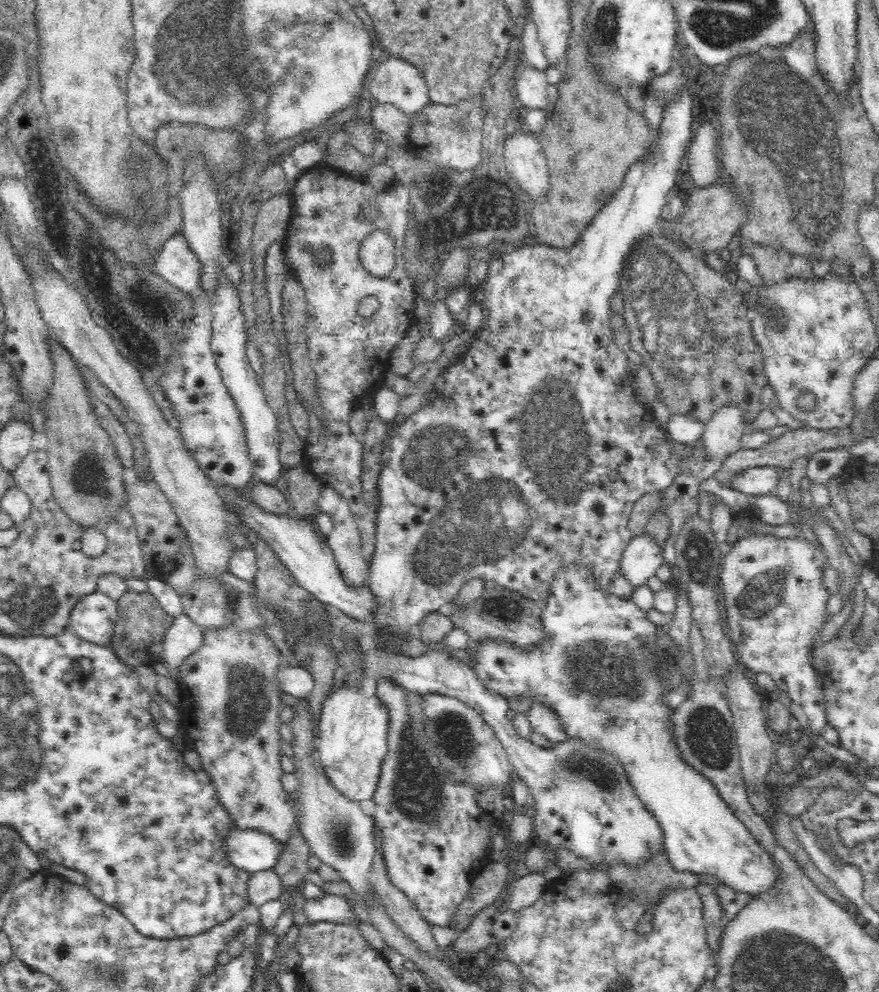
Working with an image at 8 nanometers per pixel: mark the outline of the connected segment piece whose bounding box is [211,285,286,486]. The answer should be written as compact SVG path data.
M222 285L216 290L216 298L212 304L213 322L211 328L211 351L222 377L224 387L228 390L234 407L240 414L244 428L252 474L258 476L259 482L266 486L276 486L286 469L282 464L282 432L277 415L265 395L261 378L250 367L246 357L246 340L243 318L239 309L239 300L234 285Z

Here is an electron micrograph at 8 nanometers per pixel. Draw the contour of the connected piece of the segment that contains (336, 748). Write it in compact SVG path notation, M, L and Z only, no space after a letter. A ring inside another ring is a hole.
M341 687L330 694L322 712L316 749L328 784L339 796L354 804L372 799L380 776L380 761L385 753L385 708L379 704L375 694L367 697L361 690Z

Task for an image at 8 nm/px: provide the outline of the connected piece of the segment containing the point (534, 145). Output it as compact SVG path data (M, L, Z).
M524 129L506 135L500 156L507 171L536 198L547 187L547 166L540 134Z

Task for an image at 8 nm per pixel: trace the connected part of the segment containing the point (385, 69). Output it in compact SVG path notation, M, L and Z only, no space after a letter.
M396 55L388 56L384 62L371 70L365 84L365 97L370 101L372 108L382 104L394 104L411 116L432 103L418 69Z

